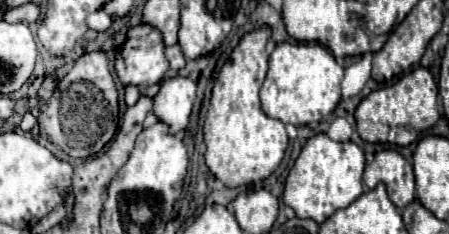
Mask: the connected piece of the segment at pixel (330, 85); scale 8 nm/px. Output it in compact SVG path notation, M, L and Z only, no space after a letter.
M278 43L274 53L270 55L270 69L266 81L260 89L262 111L268 117L280 119L282 123L292 123L296 127L308 123L320 123L324 117L332 115L340 101L340 81L344 77L344 69L334 61L332 53L328 53L320 45L304 45L304 43Z

